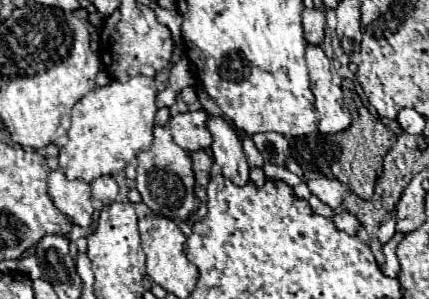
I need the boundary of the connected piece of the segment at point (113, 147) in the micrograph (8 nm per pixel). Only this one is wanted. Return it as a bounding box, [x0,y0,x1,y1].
[59,75,157,183]

